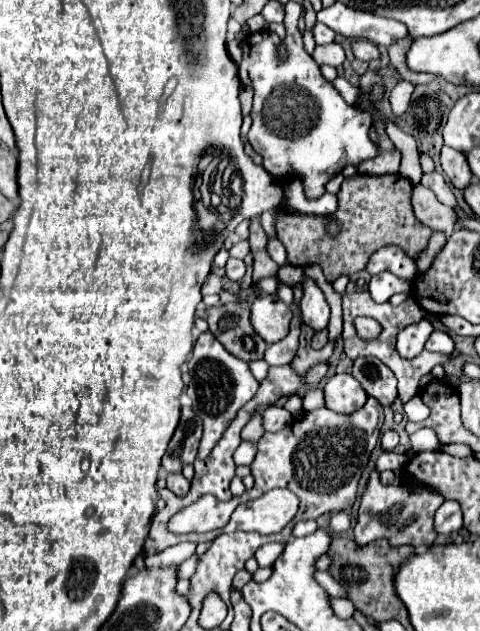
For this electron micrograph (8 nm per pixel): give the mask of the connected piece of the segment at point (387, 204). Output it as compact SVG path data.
M400 173L392 175L356 175L344 179L338 193L338 211L332 215L342 221L342 231L336 237L324 233L326 217L316 215L298 215L284 213L278 219L278 239L288 251L290 265L320 265L328 283L334 283L342 273L362 271L372 253L384 245L400 245L412 259L428 245L432 229L416 221L414 211L410 209L412 185Z

